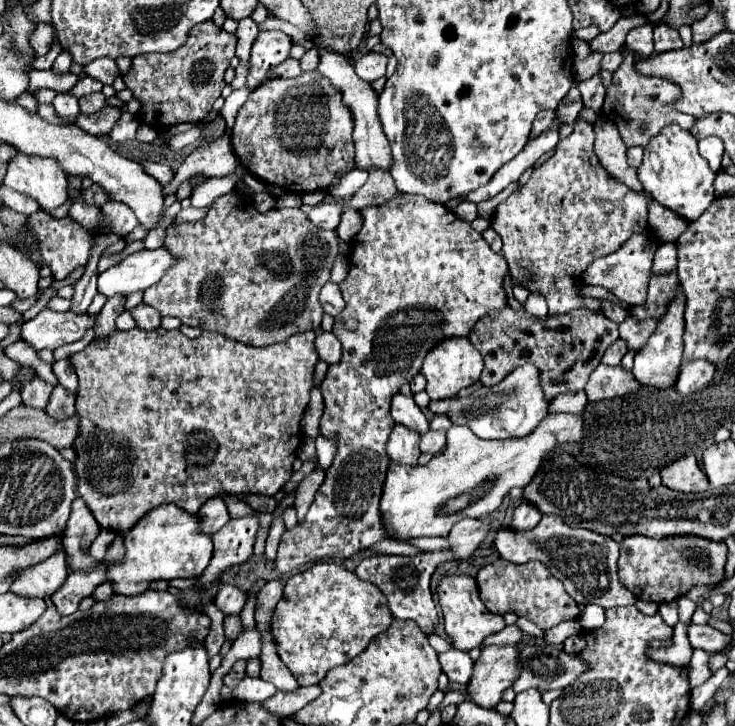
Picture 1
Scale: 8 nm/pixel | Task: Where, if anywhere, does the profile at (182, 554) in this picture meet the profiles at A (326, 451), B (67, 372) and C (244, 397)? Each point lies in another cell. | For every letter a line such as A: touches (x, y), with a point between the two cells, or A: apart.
A: apart
B: apart
C: touches (157, 506)

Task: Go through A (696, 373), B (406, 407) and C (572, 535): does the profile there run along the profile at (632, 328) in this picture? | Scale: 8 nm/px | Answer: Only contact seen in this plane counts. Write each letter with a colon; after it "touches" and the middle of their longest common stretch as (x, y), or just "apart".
A: apart
B: apart
C: apart

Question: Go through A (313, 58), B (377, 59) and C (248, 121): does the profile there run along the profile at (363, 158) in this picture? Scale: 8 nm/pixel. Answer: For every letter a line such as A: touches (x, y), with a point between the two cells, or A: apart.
A: touches (319, 58)
B: touches (357, 74)
C: touches (349, 110)

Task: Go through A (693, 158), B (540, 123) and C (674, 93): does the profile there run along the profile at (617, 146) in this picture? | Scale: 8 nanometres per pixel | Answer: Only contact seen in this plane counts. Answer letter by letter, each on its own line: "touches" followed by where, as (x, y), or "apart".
A: touches (639, 179)
B: apart
C: touches (617, 130)

